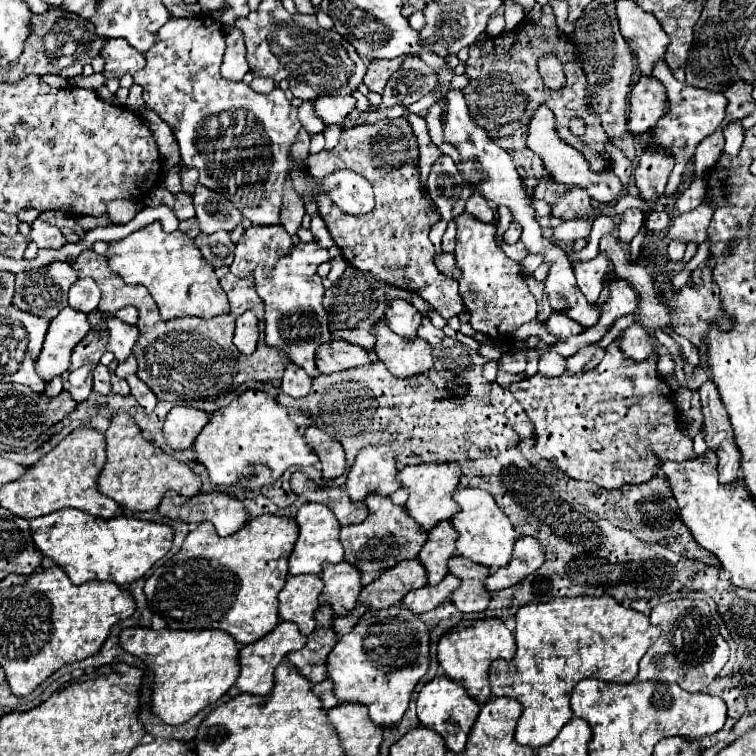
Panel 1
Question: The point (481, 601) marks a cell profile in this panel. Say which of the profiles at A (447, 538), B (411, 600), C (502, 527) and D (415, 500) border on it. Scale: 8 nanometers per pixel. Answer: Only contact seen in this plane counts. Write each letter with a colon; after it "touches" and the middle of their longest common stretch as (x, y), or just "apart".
A: touches (448, 562)
B: touches (458, 586)
C: touches (474, 561)
D: apart

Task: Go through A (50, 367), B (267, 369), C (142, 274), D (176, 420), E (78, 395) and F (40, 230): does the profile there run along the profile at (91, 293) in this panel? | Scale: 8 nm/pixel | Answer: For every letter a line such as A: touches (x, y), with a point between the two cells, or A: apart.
A: touches (76, 308)
B: touches (96, 285)
C: apart
D: apart
E: apart
F: apart

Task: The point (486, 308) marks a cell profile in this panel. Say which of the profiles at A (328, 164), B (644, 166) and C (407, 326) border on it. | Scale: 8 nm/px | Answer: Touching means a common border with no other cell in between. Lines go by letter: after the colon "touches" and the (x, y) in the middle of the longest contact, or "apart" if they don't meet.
A: touches (460, 295)
B: apart
C: apart

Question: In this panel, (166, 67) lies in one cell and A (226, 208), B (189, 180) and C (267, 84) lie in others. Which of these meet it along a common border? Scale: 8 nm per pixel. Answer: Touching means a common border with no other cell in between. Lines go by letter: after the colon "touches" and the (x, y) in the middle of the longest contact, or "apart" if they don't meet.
A: touches (224, 197)
B: touches (193, 168)
C: touches (260, 92)

